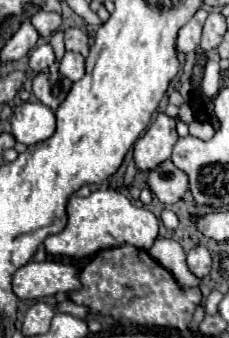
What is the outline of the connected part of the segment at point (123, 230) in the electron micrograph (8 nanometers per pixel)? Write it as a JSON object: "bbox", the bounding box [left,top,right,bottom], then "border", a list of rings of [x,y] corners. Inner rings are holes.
{"bbox":[44,190,158,258],"border":[[[96,190],[88,198],[72,196],[68,200],[68,226],[44,240],[46,252],[52,256],[68,258],[88,258],[100,250],[118,248],[124,244],[136,246],[140,250],[150,250],[158,236],[158,218],[146,210],[134,206],[124,194],[116,190]]]}

